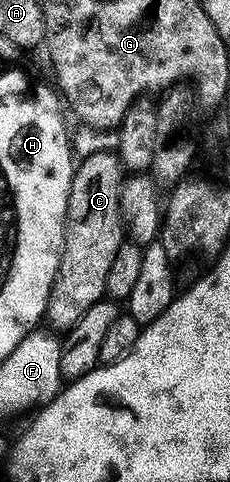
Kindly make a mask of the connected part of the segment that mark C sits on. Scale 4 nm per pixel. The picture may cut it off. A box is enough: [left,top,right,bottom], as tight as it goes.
[45,151,130,331]

